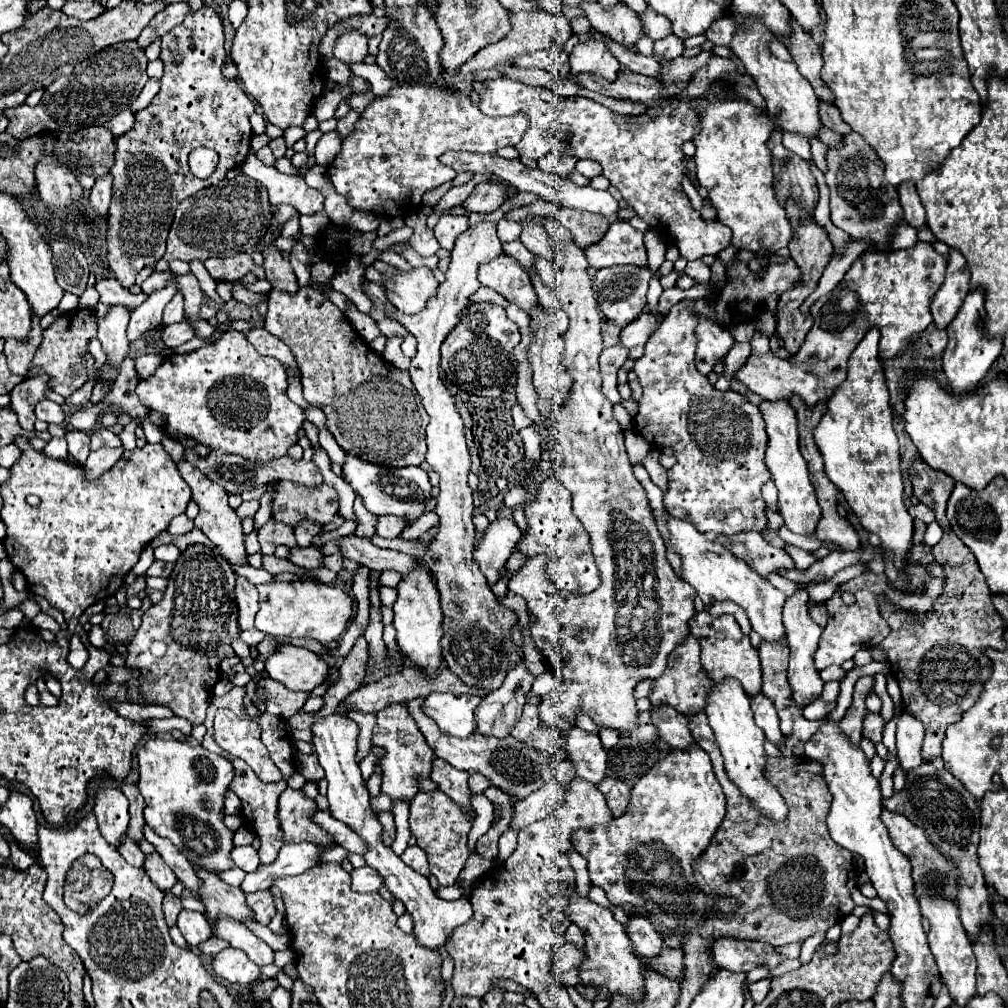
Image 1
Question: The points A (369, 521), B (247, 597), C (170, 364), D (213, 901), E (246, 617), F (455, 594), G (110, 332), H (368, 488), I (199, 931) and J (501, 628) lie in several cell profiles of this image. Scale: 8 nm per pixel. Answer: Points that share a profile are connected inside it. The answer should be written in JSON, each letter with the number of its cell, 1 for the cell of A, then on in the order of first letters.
{"A":1,"B":2,"C":3,"D":4,"E":2,"F":5,"G":6,"H":7,"I":8,"J":5}

